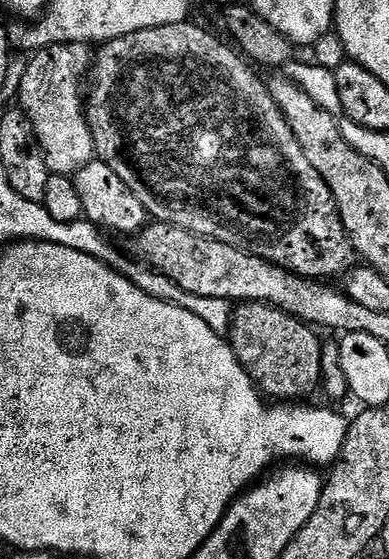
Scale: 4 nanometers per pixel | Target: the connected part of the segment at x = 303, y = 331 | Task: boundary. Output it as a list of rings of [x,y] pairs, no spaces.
[[[262,301],[236,304],[231,315],[229,344],[264,398],[295,403],[310,398],[307,396],[320,388],[320,334],[307,322],[299,321],[274,305],[264,305]]]

